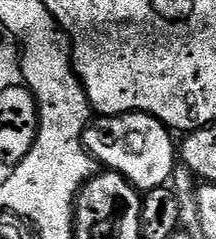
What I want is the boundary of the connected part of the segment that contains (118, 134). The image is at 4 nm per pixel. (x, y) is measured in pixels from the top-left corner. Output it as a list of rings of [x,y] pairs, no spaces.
[[[121,113],[117,117],[100,116],[92,120],[83,132],[83,145],[100,166],[106,167],[112,173],[120,173],[130,185],[134,185],[140,191],[156,189],[170,182],[171,172],[177,165],[177,141],[174,141],[172,130],[162,125],[156,117],[150,117],[147,113]]]

